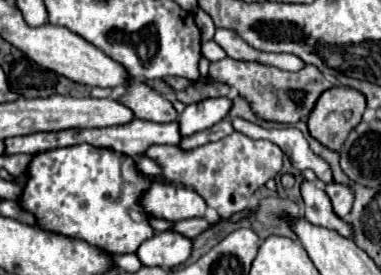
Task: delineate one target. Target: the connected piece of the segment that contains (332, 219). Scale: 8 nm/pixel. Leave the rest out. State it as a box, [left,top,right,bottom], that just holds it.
[301,180,351,236]

